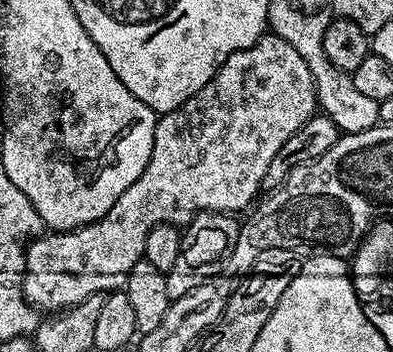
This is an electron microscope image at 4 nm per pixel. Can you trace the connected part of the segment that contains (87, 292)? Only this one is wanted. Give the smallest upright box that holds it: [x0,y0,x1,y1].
[23,32,316,312]

